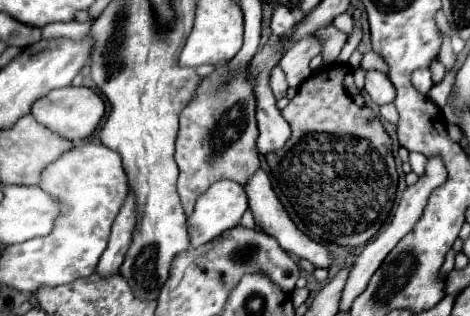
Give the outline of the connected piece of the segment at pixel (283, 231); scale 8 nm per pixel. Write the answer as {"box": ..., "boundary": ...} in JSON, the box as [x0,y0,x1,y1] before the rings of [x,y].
{"box":[244,168,334,268],"boundary":[[[262,168],[248,180],[248,186],[244,186],[244,190],[246,190],[246,194],[248,194],[248,202],[250,202],[250,210],[252,210],[252,214],[254,214],[256,226],[258,226],[262,232],[266,232],[268,236],[274,236],[274,240],[280,244],[280,248],[284,248],[286,252],[290,252],[290,254],[294,254],[294,256],[298,256],[298,258],[310,260],[310,262],[312,262],[314,266],[318,266],[318,268],[328,268],[328,266],[334,264],[332,254],[330,254],[324,246],[316,244],[314,240],[310,240],[304,232],[300,232],[300,230],[294,226],[294,222],[290,220],[290,216],[286,214],[286,210],[282,208],[280,200],[278,200],[276,194],[274,194],[268,174],[266,174]]]}

